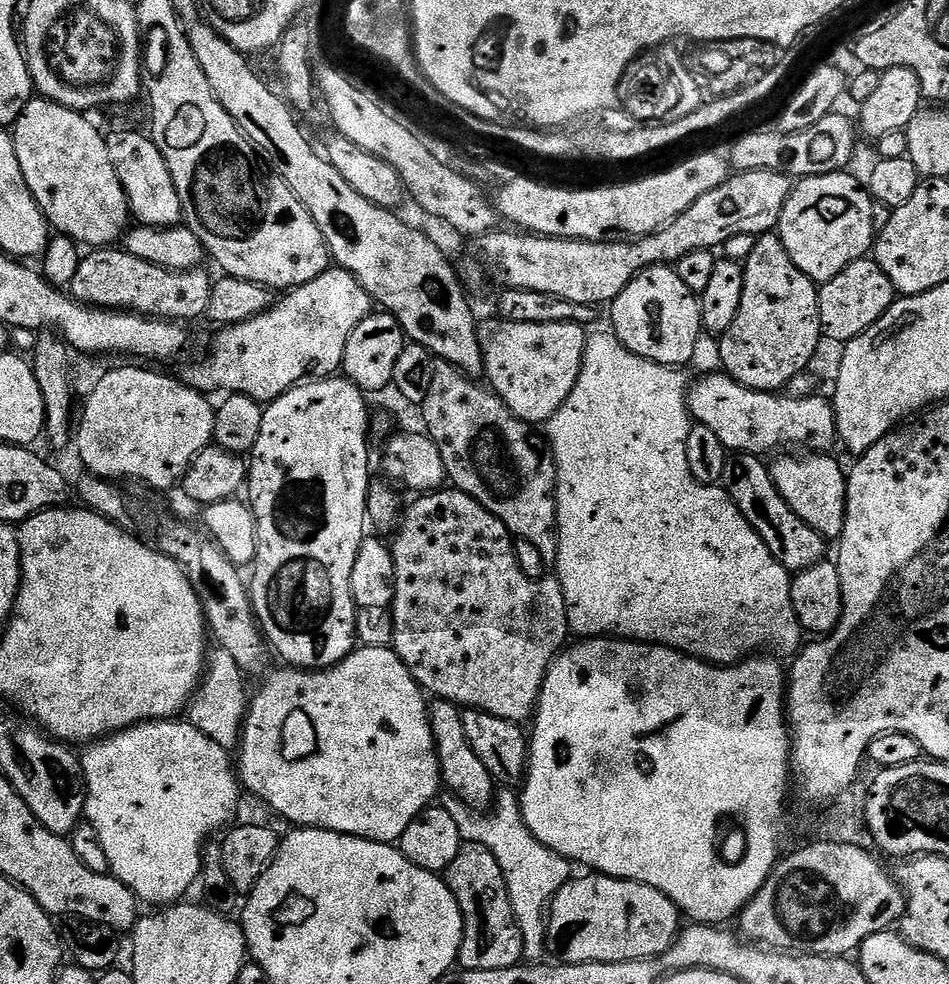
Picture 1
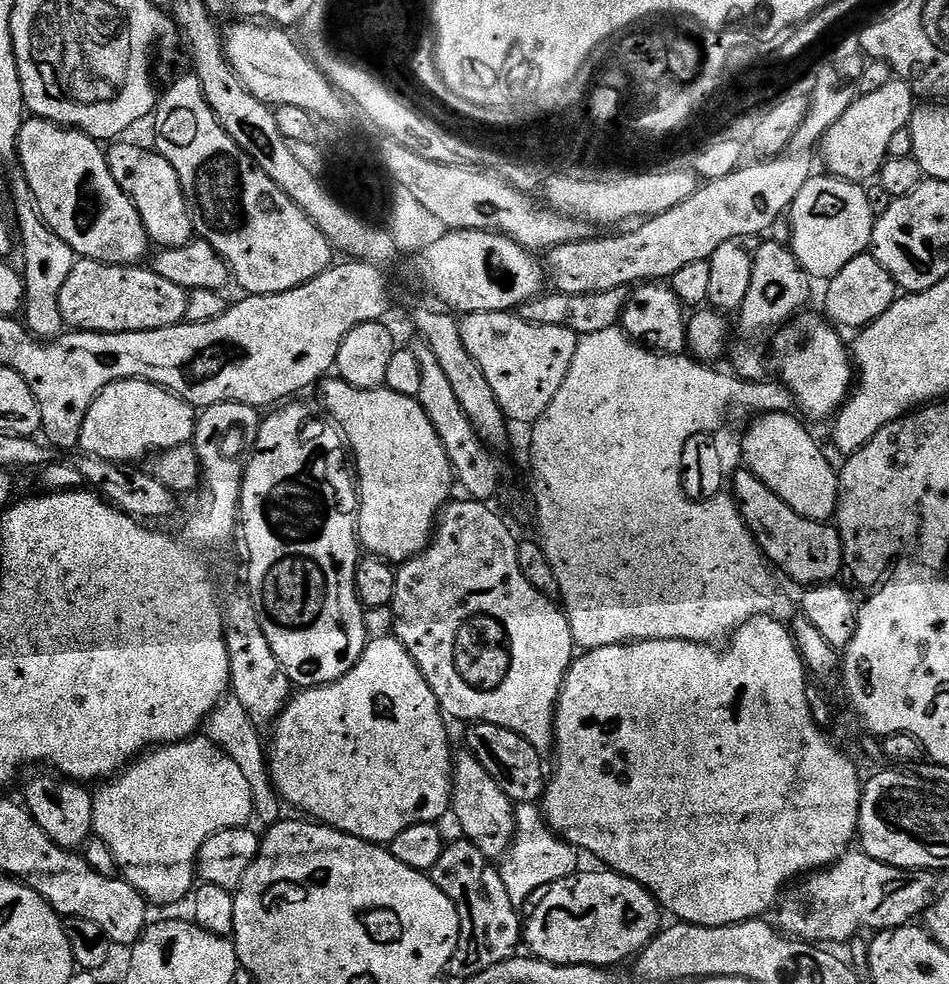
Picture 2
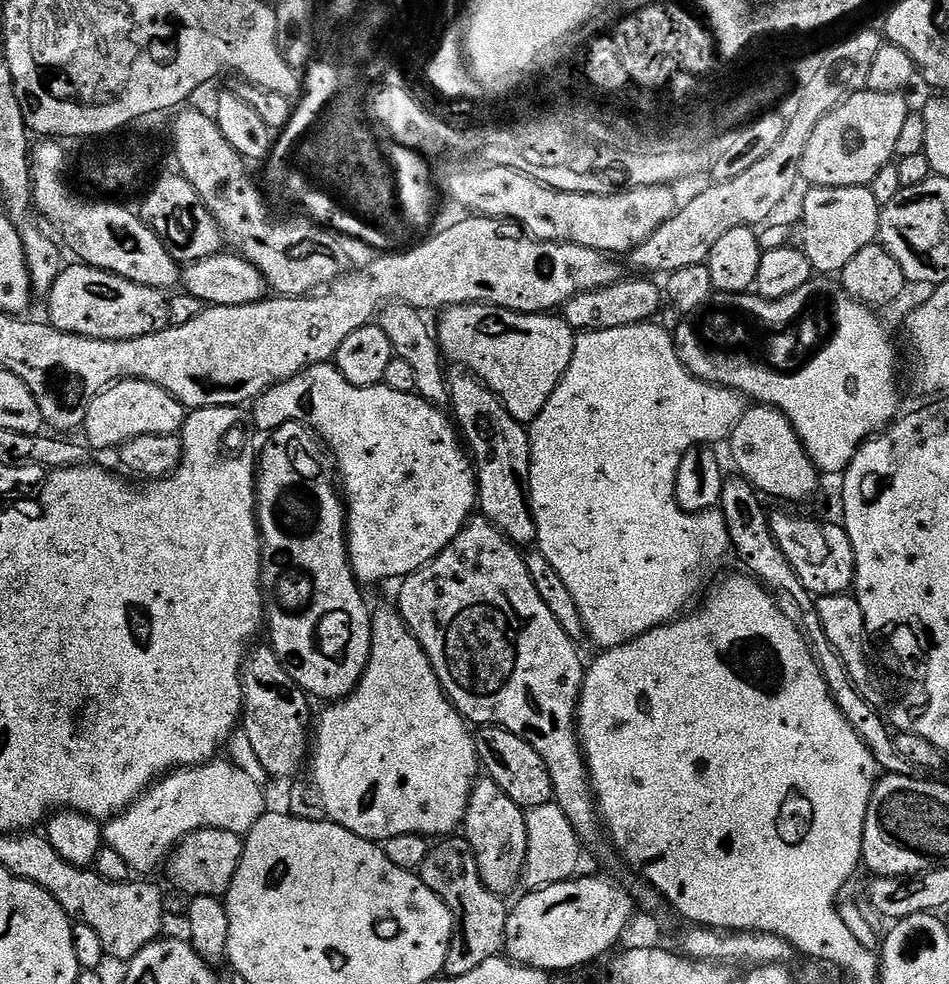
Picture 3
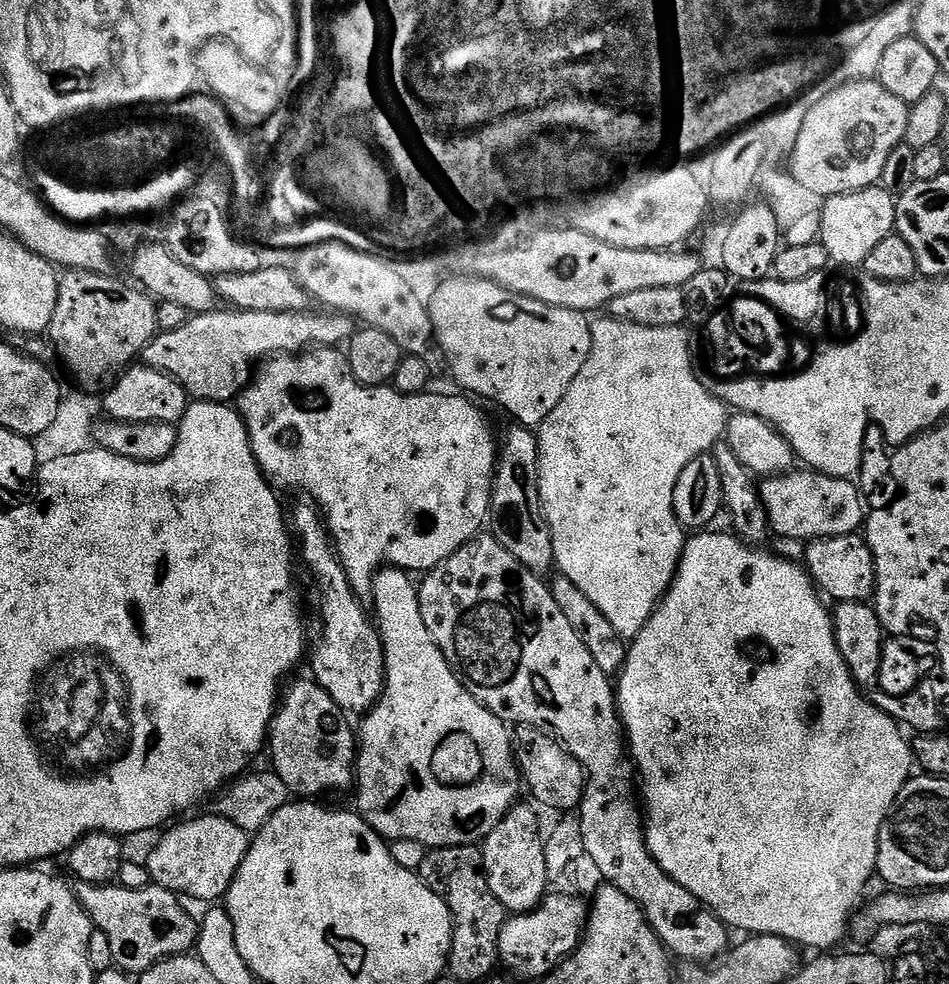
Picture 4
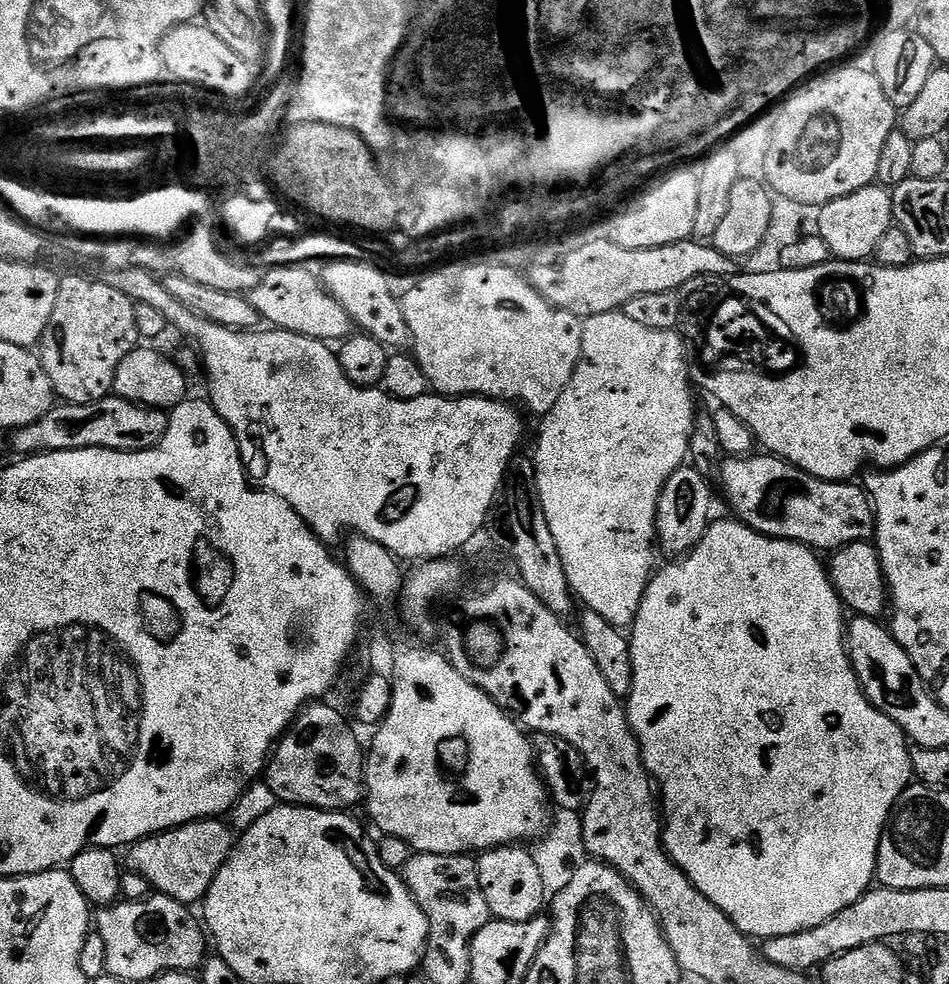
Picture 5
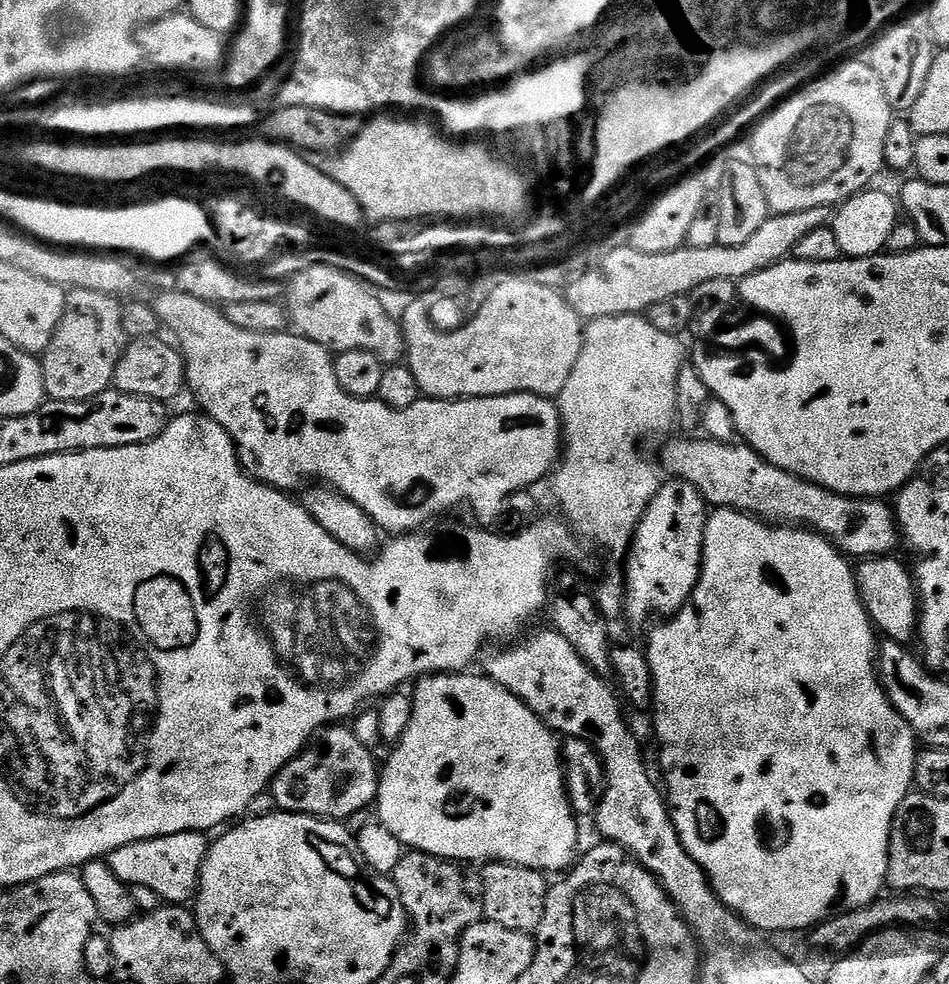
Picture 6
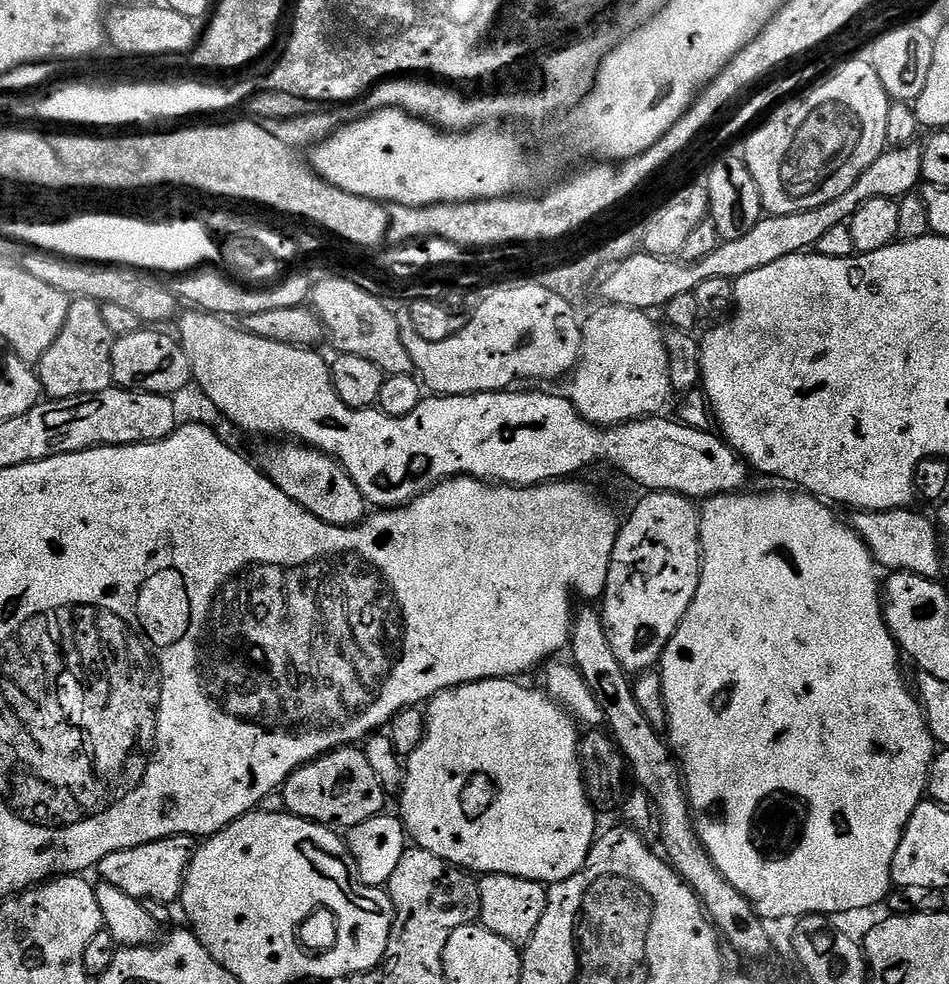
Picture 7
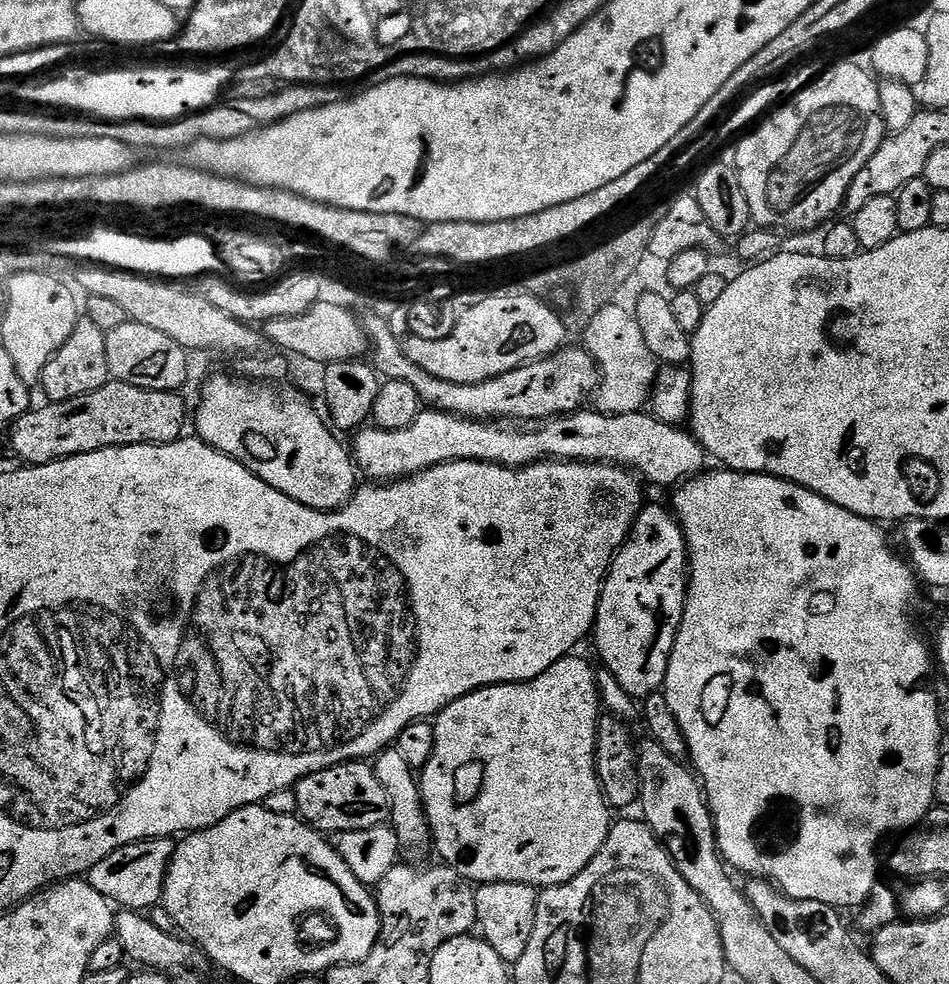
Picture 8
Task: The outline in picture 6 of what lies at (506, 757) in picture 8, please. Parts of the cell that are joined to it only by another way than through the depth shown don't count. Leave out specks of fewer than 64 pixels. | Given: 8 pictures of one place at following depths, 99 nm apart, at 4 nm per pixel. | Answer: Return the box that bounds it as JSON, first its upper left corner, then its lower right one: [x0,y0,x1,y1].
[375,674,580,874]

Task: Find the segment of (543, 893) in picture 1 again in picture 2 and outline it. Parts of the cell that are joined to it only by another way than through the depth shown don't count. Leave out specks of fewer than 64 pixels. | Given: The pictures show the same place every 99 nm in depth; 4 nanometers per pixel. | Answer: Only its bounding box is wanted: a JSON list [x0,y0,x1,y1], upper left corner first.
[499,804,581,910]

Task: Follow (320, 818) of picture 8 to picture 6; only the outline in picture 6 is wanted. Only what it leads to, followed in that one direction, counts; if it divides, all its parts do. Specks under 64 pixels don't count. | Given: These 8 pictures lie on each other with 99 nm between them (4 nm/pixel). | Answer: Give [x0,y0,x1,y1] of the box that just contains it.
[270,727,381,822]

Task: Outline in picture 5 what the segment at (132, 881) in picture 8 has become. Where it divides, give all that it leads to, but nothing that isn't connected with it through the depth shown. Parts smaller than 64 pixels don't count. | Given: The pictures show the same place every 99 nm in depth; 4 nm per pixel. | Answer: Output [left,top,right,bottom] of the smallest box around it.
[126,819,233,906]

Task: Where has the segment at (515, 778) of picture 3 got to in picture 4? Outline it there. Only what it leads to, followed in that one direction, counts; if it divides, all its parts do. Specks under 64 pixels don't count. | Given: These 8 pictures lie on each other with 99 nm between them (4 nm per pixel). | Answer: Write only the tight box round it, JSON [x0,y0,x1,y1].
[511,726,586,814]

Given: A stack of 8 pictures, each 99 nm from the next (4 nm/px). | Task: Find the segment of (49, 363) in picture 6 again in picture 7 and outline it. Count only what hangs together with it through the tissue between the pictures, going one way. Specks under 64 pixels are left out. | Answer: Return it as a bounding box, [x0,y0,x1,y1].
[38,298,114,400]

